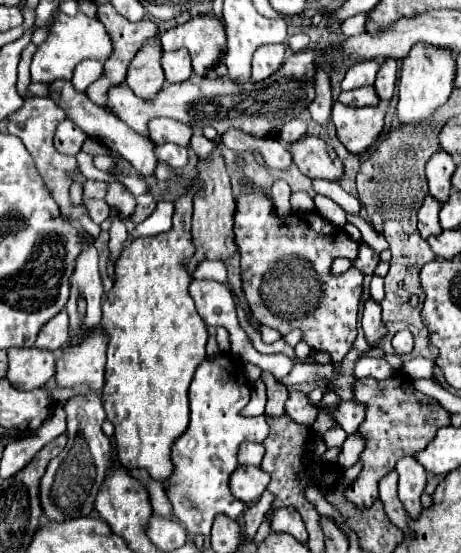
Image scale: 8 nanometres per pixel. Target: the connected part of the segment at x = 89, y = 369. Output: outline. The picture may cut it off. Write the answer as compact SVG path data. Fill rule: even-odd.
M96 331L76 347L60 351L56 361L56 381L60 387L74 387L88 383L94 391L104 385L106 365L106 337Z

